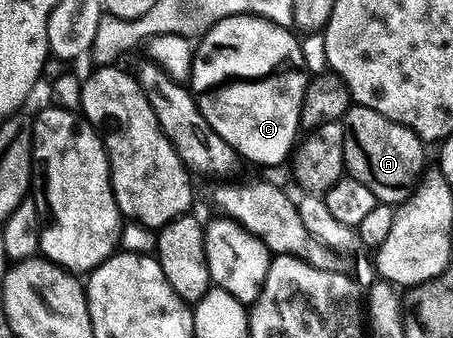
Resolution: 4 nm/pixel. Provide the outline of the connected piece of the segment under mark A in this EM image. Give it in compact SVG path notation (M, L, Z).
M357 104L347 110L344 125L345 173L360 180L360 184L368 184L379 203L397 204L410 197L428 166L427 143L418 138L416 132L404 128L404 124L396 124L396 120L388 120L388 116L380 116L380 112Z

